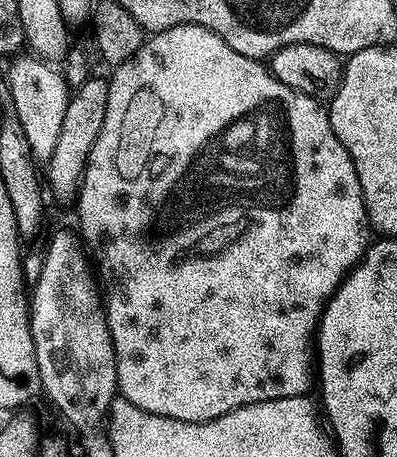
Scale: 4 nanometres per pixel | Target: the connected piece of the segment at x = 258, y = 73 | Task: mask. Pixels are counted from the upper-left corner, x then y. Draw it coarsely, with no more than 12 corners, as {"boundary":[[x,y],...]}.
{"boundary":[[197,24],[80,184],[118,392],[302,396],[370,243],[327,107]]}

